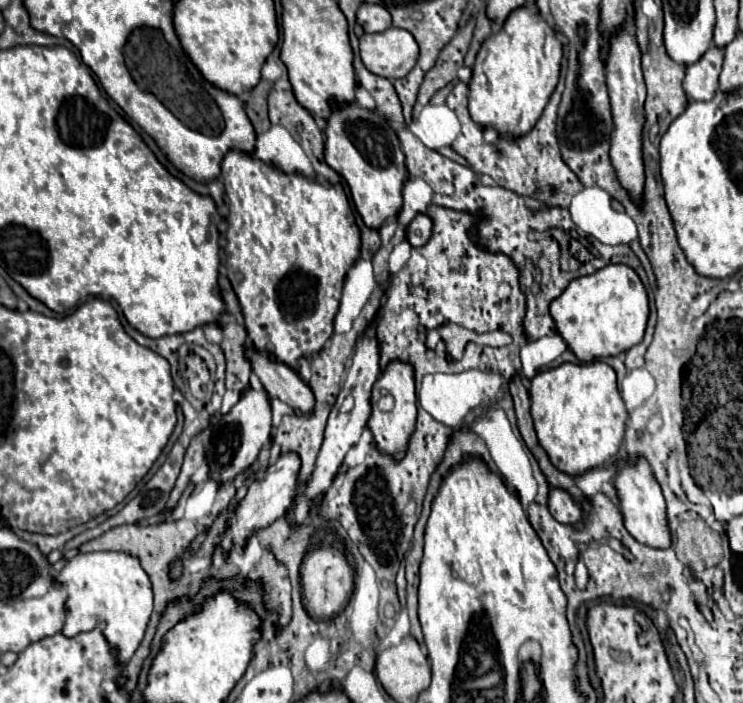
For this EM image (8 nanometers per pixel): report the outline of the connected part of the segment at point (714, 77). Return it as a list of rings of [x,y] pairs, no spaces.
[[[715,45],[703,55],[701,61],[687,67],[683,89],[689,101],[711,101],[719,89],[719,73],[723,65],[723,51]]]

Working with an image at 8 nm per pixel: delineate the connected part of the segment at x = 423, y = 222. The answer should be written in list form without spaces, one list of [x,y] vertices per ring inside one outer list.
[[[425,213],[417,215],[407,227],[407,239],[411,241],[411,245],[413,247],[425,245],[431,237],[431,227],[433,227],[433,221],[429,215],[425,215]]]

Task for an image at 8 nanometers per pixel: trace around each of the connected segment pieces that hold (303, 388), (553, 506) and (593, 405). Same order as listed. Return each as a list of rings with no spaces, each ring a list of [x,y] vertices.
[[[247,351],[253,373],[261,379],[269,397],[277,397],[285,401],[291,409],[301,411],[303,415],[311,415],[315,407],[315,395],[311,387],[285,363],[271,361],[267,355],[255,355]]]
[[[553,489],[549,491],[549,511],[551,515],[565,525],[577,527],[583,523],[583,509],[579,503],[575,503],[575,499],[563,491],[563,489]]]
[[[563,363],[553,369],[539,371],[529,385],[529,397],[531,397],[531,417],[535,425],[535,433],[539,439],[539,445],[549,455],[549,461],[563,473],[577,477],[587,473],[589,469],[603,467],[607,461],[611,461],[625,435],[625,421],[627,421],[627,409],[625,403],[617,391],[617,375],[615,371],[603,363]]]

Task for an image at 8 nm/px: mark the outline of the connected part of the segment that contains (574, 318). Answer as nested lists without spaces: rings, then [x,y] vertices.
[[[607,265],[591,275],[577,277],[551,303],[551,317],[557,333],[567,341],[579,361],[619,355],[641,343],[647,315],[649,305],[645,287],[629,265]]]

